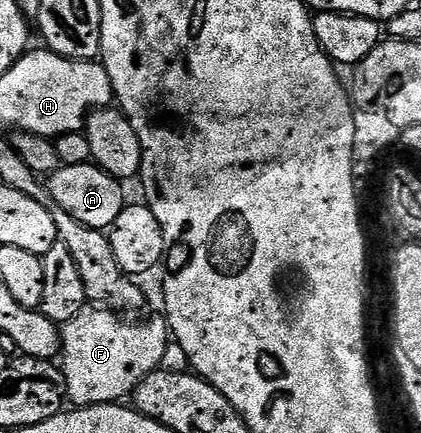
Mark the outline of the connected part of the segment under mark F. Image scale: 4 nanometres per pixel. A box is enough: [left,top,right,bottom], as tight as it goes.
[61,307,169,406]

